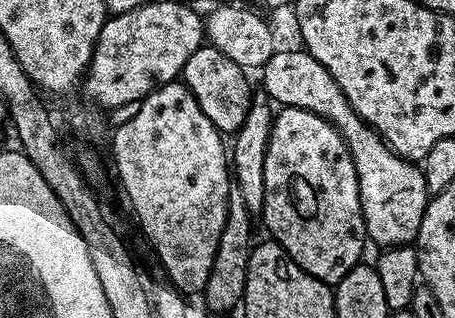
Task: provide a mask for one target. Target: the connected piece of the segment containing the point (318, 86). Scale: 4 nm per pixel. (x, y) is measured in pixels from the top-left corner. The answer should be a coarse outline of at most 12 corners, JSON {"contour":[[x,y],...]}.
{"contour":[[276,49],[261,87],[327,119],[355,162],[367,238],[419,238],[422,170],[349,105],[306,49]]}

